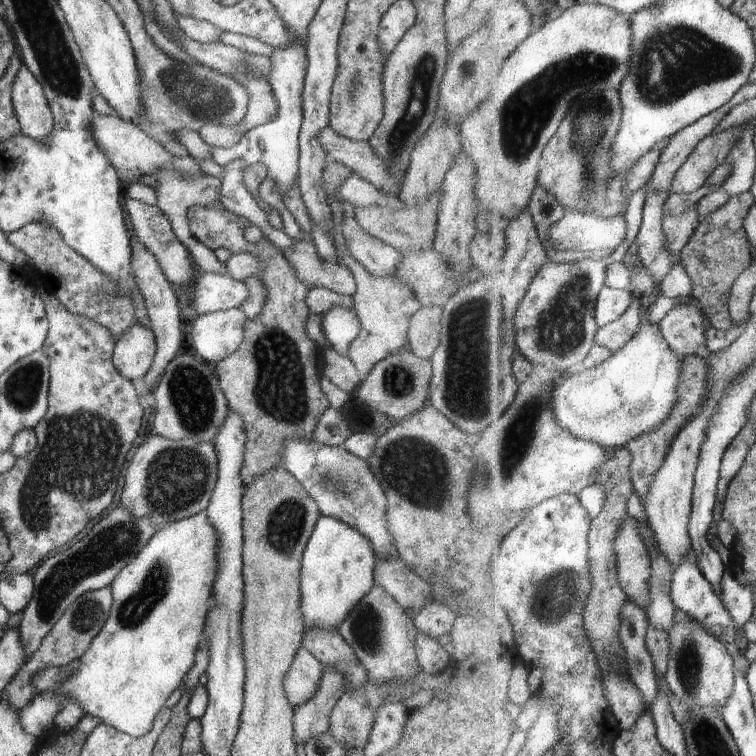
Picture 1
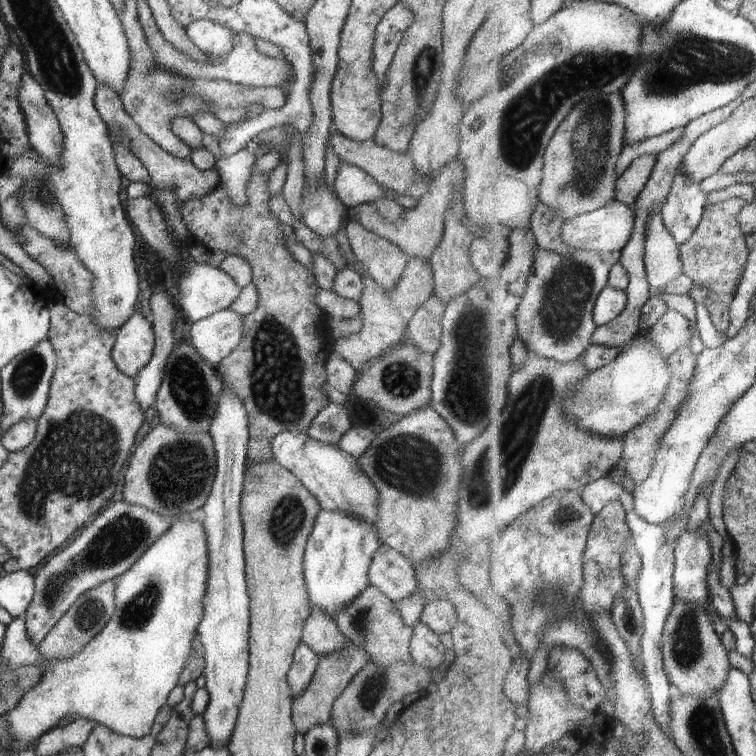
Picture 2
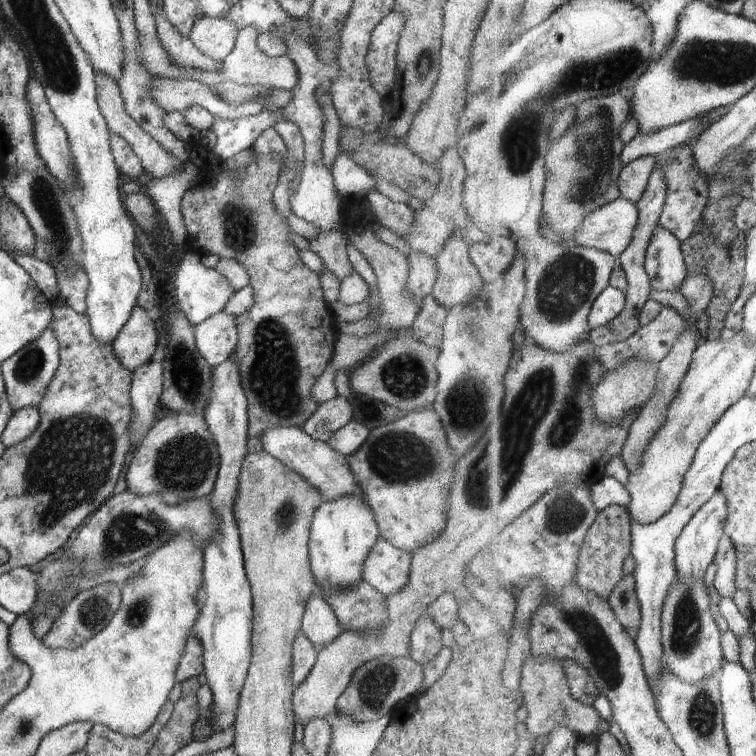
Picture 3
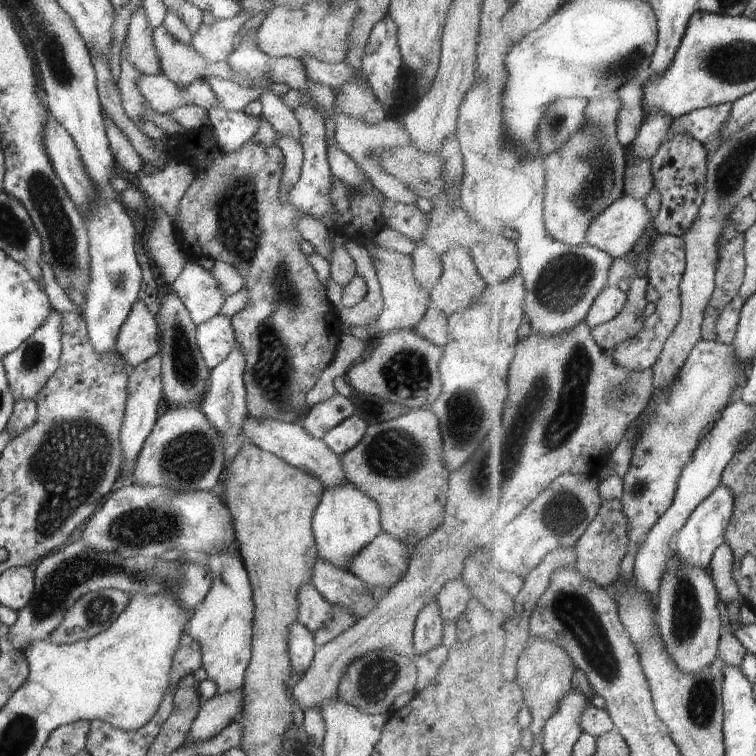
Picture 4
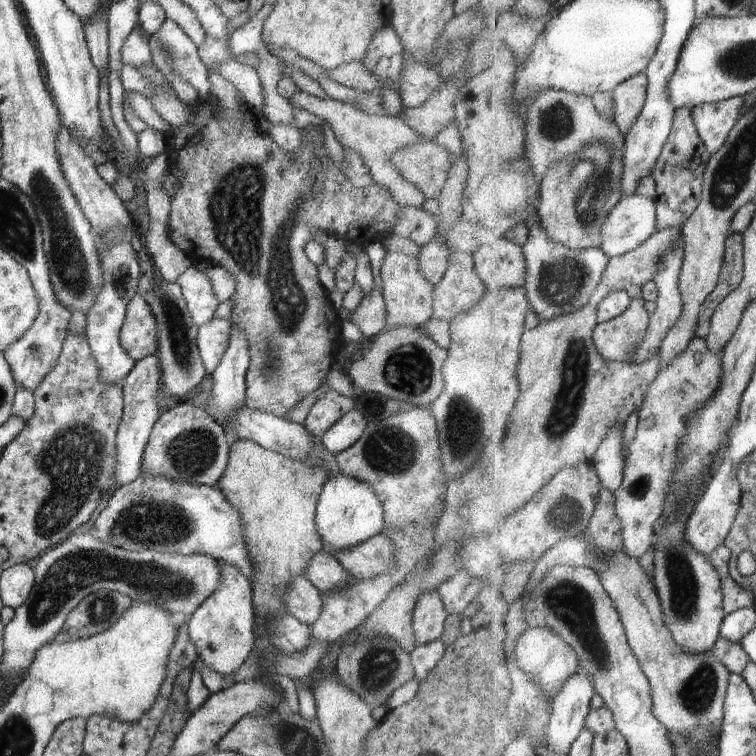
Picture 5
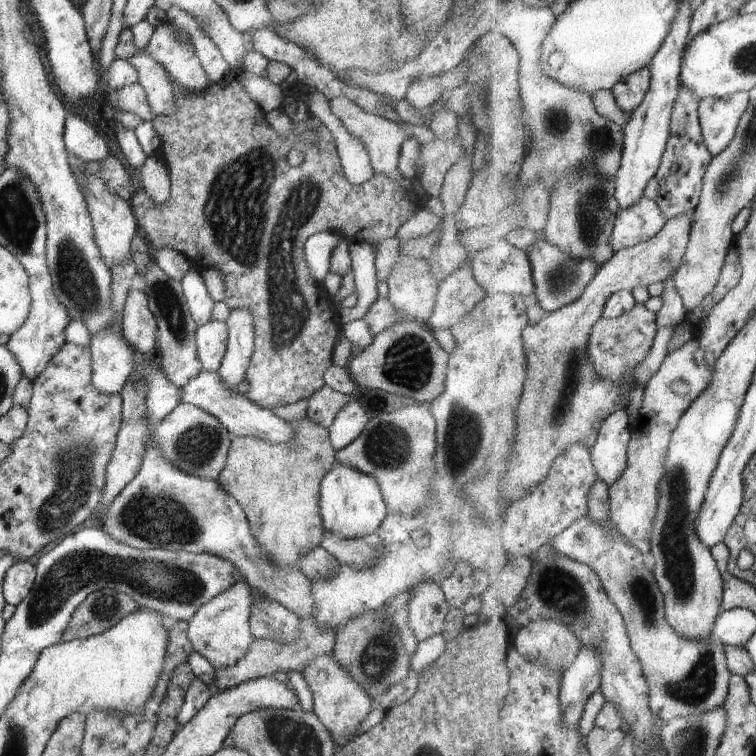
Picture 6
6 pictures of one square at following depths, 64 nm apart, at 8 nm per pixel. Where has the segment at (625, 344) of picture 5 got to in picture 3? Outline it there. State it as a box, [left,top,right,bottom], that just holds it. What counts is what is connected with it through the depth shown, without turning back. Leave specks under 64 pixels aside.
[590,169,669,347]

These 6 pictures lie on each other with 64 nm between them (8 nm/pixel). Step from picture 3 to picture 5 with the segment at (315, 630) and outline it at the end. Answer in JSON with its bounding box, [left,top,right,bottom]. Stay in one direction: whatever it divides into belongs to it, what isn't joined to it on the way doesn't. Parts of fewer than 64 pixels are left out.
[281,575,323,627]

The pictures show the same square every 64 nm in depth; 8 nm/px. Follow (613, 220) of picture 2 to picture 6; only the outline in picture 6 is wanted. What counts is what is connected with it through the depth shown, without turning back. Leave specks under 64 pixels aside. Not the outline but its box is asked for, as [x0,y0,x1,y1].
[611,195,667,254]

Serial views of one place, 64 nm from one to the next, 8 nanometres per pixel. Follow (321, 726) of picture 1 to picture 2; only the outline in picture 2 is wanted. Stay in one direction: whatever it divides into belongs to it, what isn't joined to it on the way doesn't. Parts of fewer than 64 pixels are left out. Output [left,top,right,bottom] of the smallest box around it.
[291,640,370,734]

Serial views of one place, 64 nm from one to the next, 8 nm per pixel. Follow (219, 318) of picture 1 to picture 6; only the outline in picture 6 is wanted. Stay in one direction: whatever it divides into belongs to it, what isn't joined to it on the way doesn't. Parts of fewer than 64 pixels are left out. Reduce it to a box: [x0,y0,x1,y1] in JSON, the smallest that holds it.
[195,319,227,373]

